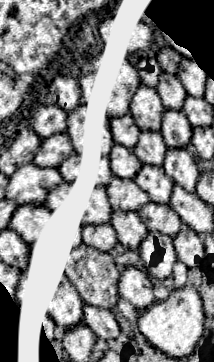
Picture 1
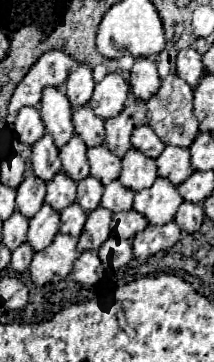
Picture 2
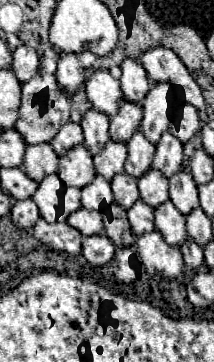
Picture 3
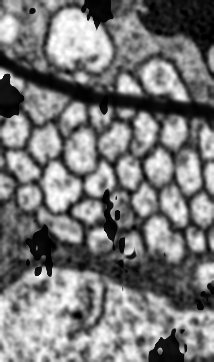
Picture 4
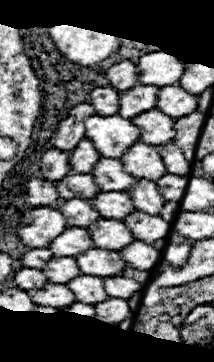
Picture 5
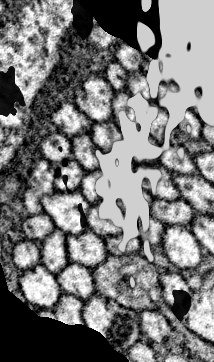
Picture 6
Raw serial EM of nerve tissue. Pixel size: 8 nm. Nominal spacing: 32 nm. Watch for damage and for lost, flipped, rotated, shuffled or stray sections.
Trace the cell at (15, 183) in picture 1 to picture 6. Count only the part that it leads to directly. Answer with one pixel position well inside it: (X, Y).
(68, 209)

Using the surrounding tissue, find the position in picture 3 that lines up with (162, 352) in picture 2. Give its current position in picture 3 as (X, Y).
(51, 352)

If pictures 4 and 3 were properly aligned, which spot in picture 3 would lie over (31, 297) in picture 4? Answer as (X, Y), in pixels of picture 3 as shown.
(30, 302)

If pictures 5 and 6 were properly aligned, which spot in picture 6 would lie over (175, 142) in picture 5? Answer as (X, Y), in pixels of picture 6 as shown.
(107, 254)

